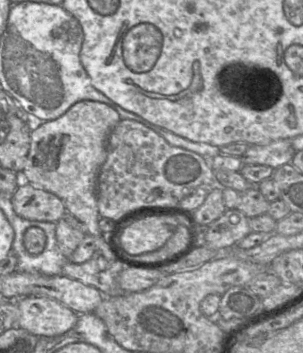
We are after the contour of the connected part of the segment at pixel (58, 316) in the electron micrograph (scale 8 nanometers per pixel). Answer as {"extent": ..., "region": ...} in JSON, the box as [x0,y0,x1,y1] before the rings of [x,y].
{"extent":[17,297,79,337],"region":[[[22,297],[17,306],[20,310],[18,327],[38,337],[53,337],[73,329],[79,314],[68,306],[49,297]]]}

